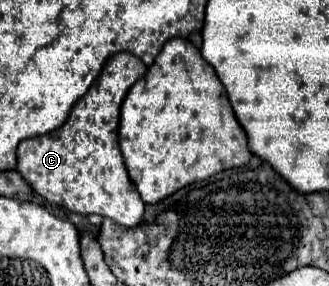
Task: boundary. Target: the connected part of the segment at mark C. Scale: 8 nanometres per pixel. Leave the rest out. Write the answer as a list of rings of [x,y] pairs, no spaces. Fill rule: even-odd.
[[[130,53],[112,55],[88,93],[74,105],[68,121],[54,133],[24,139],[18,145],[18,173],[50,203],[64,205],[80,215],[102,215],[122,227],[142,221],[144,203],[134,189],[118,143],[120,105],[128,89],[146,73],[146,65]]]

